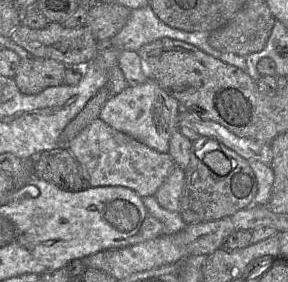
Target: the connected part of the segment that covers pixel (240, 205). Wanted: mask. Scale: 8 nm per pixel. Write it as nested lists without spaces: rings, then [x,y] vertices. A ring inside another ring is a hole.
[[[200,136],[192,142],[190,162],[184,171],[184,185],[178,213],[187,226],[231,217],[236,212],[254,204],[257,189],[256,176],[248,160],[227,148],[215,138]],[[210,151],[221,151],[230,159],[232,170],[227,175],[216,175],[203,162],[205,154]]]

